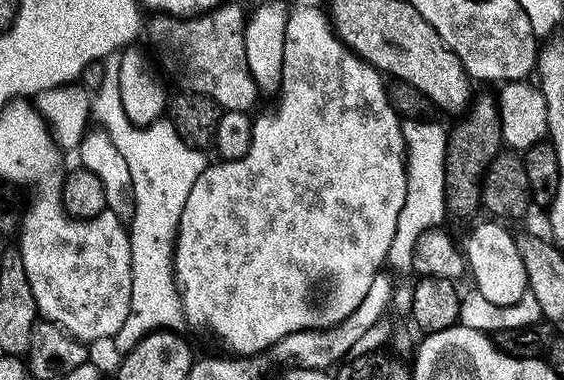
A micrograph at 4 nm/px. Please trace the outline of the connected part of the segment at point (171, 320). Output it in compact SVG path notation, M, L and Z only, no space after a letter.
M105 73L102 77L100 87L96 89L91 100L91 118L102 128L109 137L117 150L121 151L122 158L129 165L129 172L133 181L133 195L135 196L135 213L129 222L129 232L131 235L131 302L129 303L129 315L125 319L125 323L121 323L121 331L117 331L117 335L113 338L113 345L119 348L120 354L128 353L138 341L145 339L145 335L155 332L156 329L170 329L172 331L180 328L184 324L183 305L179 302L179 291L175 284L175 270L173 268L173 254L175 252L175 231L179 228L179 220L181 219L181 211L185 211L185 199L189 199L189 191L193 191L193 183L197 183L199 176L203 174L205 168L204 154L198 149L189 147L181 139L181 135L177 135L177 131L173 127L173 123L169 119L160 119L152 121L148 125L134 125L129 117L125 114L125 109L121 105L120 85L116 76Z

